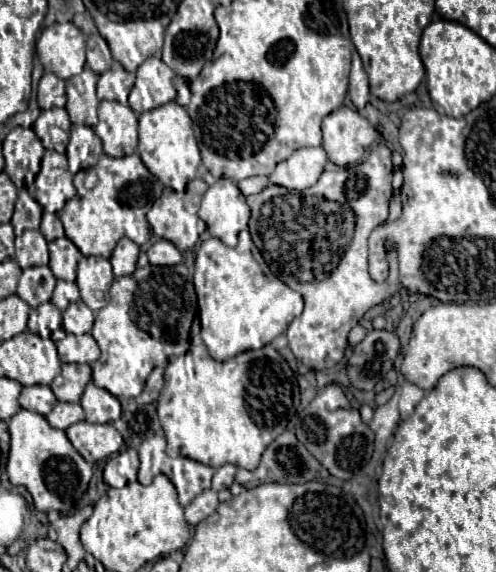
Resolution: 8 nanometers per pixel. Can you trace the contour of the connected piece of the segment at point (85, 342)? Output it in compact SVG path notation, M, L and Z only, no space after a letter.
M85 333L85 335L67 335L63 341L57 341L59 359L63 363L93 363L99 359L101 351L97 341Z

